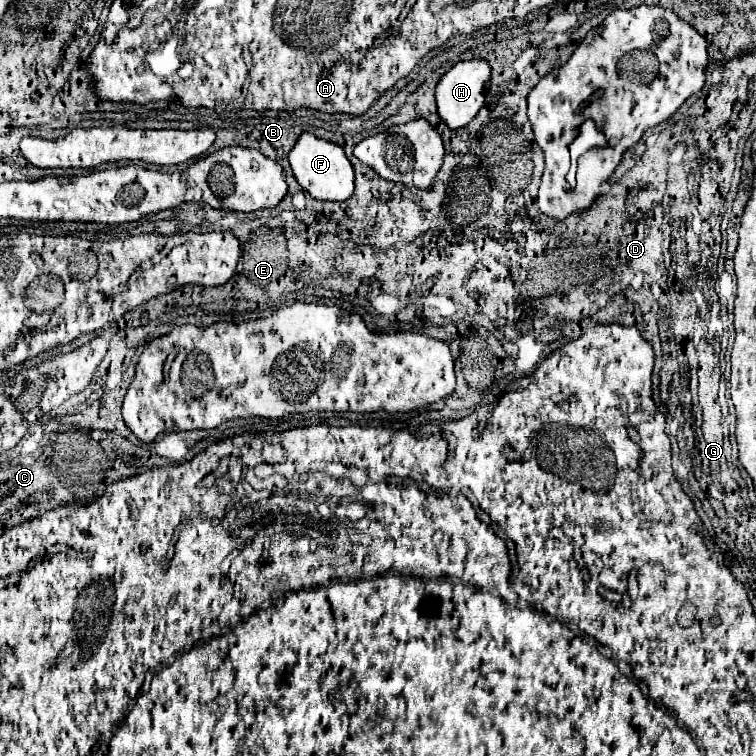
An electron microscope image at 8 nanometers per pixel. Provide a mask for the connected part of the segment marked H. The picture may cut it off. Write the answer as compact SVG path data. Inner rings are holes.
M467 60L467 62L457 62L437 82L437 88L435 88L437 114L451 130L467 126L475 118L479 108L483 106L485 92L487 92L487 82L489 82L489 72L491 72L491 68L485 60Z

